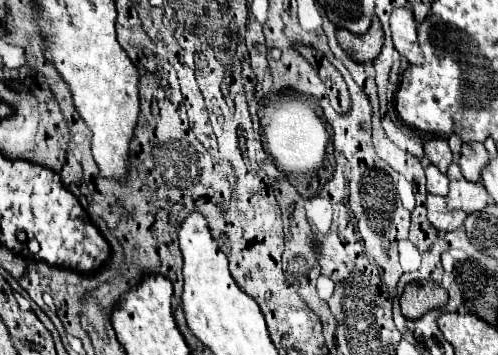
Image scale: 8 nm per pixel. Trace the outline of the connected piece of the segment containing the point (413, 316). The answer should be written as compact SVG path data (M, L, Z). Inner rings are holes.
M431 280L407 284L401 296L401 312L407 320L417 320L425 312L443 308L445 304L447 304L447 290Z

